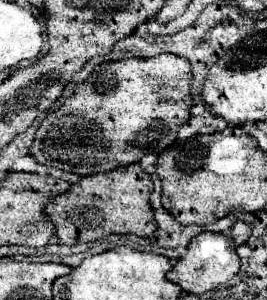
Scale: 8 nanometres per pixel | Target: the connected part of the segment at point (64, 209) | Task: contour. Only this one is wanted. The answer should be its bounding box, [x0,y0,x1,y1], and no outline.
[46,164,156,244]

